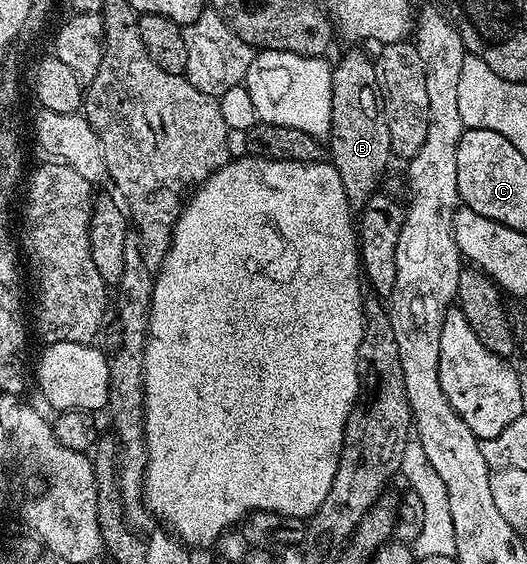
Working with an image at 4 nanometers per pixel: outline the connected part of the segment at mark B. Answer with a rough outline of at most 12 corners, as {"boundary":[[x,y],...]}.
{"boundary":[[374,60],[332,68],[329,157],[352,210],[393,154]]}

